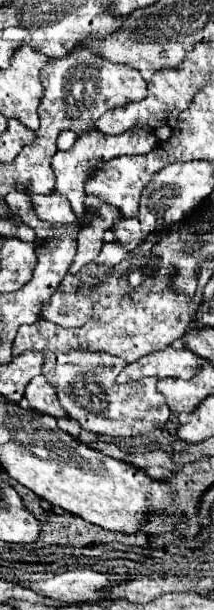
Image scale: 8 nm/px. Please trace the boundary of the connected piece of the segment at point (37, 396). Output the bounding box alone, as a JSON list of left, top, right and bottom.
[25,375,67,417]

